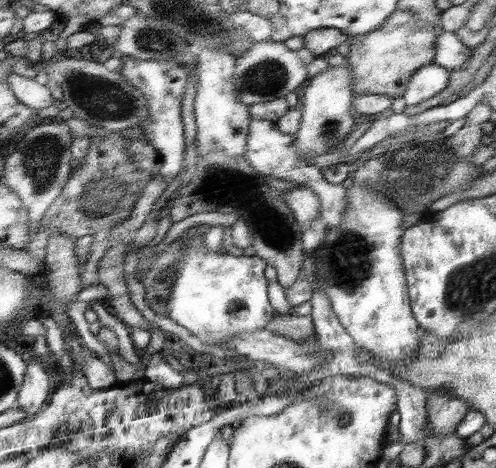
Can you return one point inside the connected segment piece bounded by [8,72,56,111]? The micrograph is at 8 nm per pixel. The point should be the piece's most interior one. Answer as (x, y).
(36, 96)

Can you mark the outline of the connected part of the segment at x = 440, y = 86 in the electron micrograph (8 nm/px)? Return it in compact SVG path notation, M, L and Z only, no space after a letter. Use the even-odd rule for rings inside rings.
M435 63L418 69L410 80L405 95L402 96L408 106L420 104L428 98L440 94L450 80L452 72Z

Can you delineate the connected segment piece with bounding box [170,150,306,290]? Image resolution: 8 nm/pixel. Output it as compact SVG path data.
M211 150L209 154L198 157L194 176L186 186L178 190L176 197L174 194L171 196L171 200L170 214L173 222L198 212L240 212L240 219L245 220L250 227L256 256L267 261L267 266L274 267L278 283L286 290L299 281L306 254L303 251L303 228L295 219L287 201L280 197L274 181L270 182L270 177L252 168L244 156L230 156L221 150Z

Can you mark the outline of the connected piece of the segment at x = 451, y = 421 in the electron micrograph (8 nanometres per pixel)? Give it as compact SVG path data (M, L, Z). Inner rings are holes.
M446 390L431 392L426 403L426 418L429 420L431 431L437 437L443 437L450 433L456 433L456 429L467 416L470 406L462 398L450 396Z

